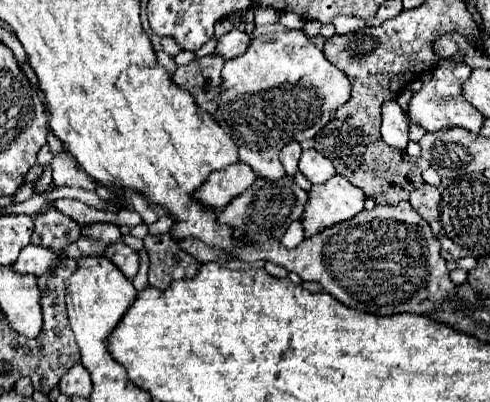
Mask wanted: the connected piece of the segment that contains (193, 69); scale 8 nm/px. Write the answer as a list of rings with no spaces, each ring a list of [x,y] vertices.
[[[212,54],[202,60],[192,60],[188,66],[180,66],[172,74],[172,82],[190,92],[194,102],[210,116],[214,116],[220,104],[222,64],[224,60]]]

